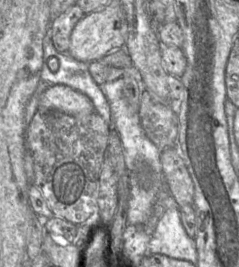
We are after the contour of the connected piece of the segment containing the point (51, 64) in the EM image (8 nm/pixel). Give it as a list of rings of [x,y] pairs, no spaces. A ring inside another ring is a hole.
[[[49,27],[43,39],[43,64],[40,71],[40,80],[47,83],[49,86],[58,84],[65,85],[88,96],[93,103],[95,111],[111,129],[112,120],[109,103],[100,89],[100,86],[93,80],[88,69],[88,64],[87,62],[78,61],[68,54],[61,54],[58,52],[53,46]]]

